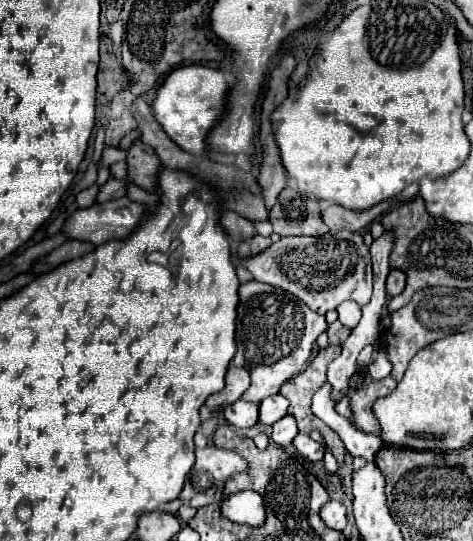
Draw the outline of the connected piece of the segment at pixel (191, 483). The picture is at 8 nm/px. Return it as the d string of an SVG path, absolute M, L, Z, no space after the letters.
M208 445L204 449L196 449L196 463L194 463L194 467L188 473L188 479L184 483L182 493L178 495L178 499L166 503L164 505L164 511L176 515L182 505L188 505L188 507L196 507L198 509L198 507L206 507L210 503L214 503L216 497L218 497L218 493L222 491L226 479L230 475L238 473L238 471L244 471L246 467L248 467L248 463L240 455L236 455L234 451L224 451L224 449L218 449L216 445Z

